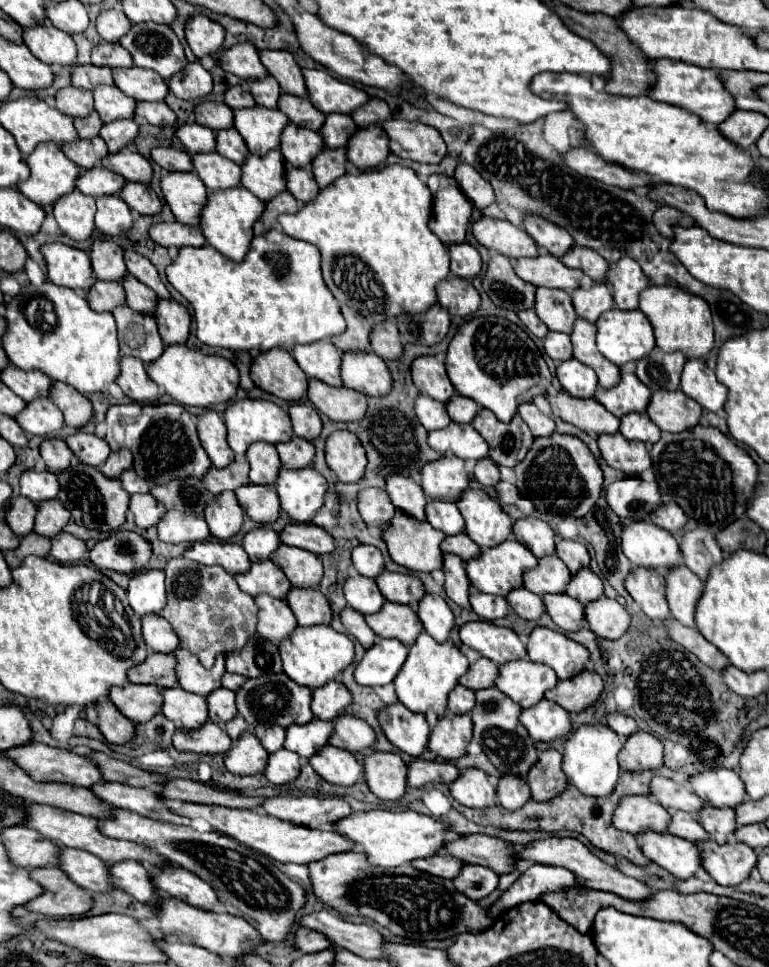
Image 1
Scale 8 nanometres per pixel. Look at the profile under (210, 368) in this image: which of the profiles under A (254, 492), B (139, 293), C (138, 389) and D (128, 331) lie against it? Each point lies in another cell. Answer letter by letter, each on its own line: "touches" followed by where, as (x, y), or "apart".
A: apart
B: apart
C: touches (151, 379)
D: touches (158, 356)

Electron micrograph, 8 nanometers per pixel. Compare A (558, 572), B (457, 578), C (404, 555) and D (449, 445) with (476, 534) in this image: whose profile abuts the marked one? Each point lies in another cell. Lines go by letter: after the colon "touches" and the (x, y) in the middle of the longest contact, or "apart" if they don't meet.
A: apart
B: apart
C: apart
D: apart

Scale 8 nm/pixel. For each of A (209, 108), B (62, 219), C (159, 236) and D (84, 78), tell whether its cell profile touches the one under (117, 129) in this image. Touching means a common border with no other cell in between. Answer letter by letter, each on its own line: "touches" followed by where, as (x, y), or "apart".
A: apart
B: apart
C: apart
D: apart

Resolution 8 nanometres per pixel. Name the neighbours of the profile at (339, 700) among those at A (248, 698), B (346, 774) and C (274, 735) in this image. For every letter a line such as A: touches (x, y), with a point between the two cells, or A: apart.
A: touches (310, 703)
B: apart
C: apart

